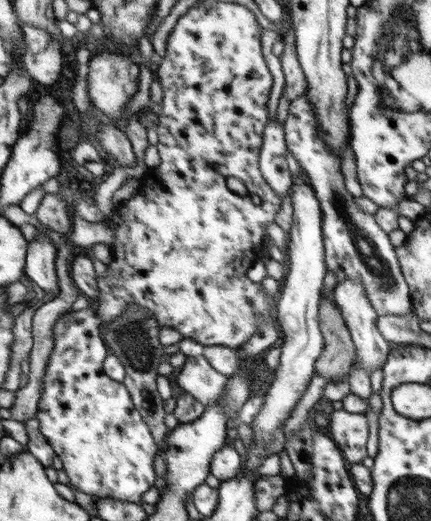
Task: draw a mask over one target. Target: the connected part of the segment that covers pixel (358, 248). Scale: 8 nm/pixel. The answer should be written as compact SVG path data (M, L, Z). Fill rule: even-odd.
M305 96L294 98L288 102L288 114L283 124L285 148L301 166L301 173L310 182L319 205L323 210L323 238L325 239L325 262L337 282L349 278L362 286L363 293L373 307L377 316L400 316L410 312L408 298L408 283L400 267L397 256L388 242L386 232L380 230L374 217L360 212L352 200L352 196L344 190L342 174L337 156L334 156L321 141L317 130L317 116L314 116L314 106Z

